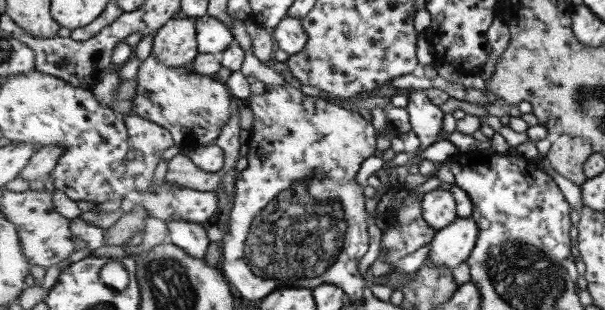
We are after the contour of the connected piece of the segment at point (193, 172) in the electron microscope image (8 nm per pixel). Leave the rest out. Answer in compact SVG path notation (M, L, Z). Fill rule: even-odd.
M179 152L167 162L165 179L177 182L182 188L200 191L214 191L222 180L220 172L205 172L191 157Z

